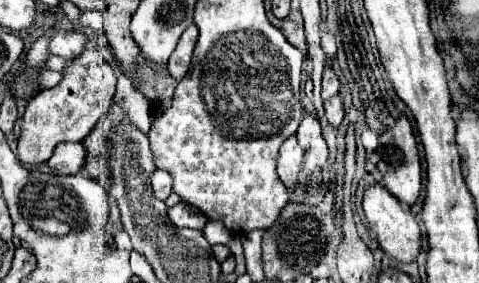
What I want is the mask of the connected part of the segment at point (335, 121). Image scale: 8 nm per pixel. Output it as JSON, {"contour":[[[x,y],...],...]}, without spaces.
{"contour":[[[339,95],[331,97],[329,101],[323,103],[323,109],[325,109],[327,121],[329,121],[333,127],[339,127],[341,121],[343,121],[343,115],[345,115],[345,113],[343,113],[343,101],[341,101],[341,97],[339,97]]]}

